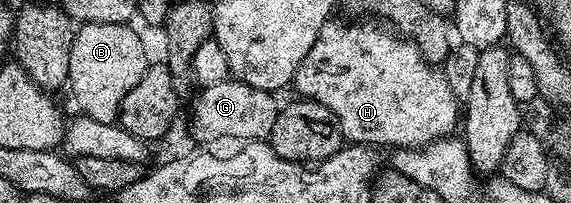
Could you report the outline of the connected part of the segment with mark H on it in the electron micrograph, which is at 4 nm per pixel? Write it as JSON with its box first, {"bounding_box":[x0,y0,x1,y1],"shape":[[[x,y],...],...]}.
{"bounding_box":[292,17,459,148],"shape":[[[330,17],[323,28],[319,28],[315,44],[311,44],[311,52],[303,56],[303,64],[299,64],[292,85],[297,86],[302,99],[331,108],[339,120],[341,136],[346,143],[364,144],[370,148],[422,148],[450,137],[456,126],[458,129],[459,101],[455,92],[451,90],[443,70],[421,55],[416,42],[377,20],[344,22],[337,17]]]}

